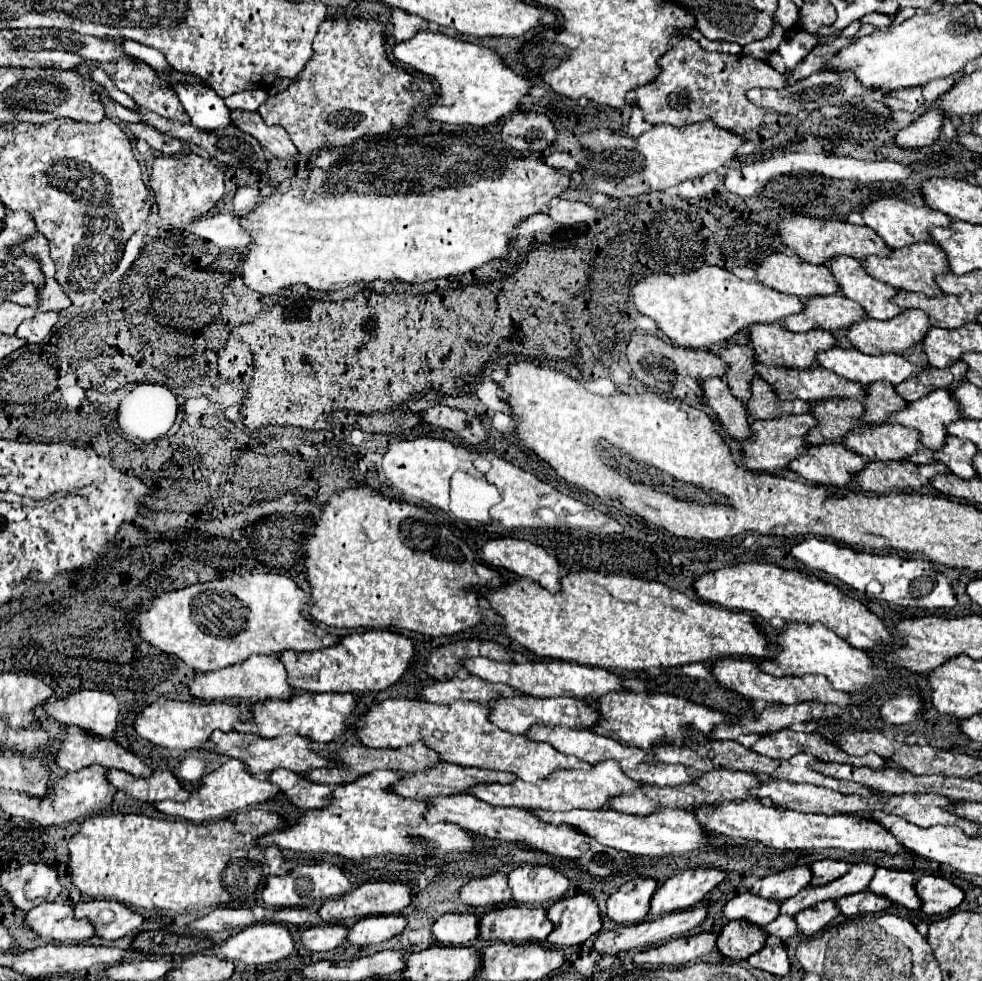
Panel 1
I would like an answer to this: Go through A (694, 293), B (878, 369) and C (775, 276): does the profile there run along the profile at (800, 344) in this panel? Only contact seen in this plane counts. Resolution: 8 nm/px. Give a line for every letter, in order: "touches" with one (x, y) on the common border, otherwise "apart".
A: touches (764, 323)
B: touches (823, 352)
C: apart

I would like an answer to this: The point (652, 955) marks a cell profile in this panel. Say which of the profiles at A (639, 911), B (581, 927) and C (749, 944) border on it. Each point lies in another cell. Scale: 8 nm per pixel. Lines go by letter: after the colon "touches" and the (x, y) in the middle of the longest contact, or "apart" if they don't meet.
A: apart
B: apart
C: touches (716, 939)

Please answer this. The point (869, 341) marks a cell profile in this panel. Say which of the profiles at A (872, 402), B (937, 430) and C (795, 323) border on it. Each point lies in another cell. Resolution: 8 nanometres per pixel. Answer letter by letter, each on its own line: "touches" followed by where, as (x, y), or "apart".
A: apart
B: apart
C: touches (855, 322)

